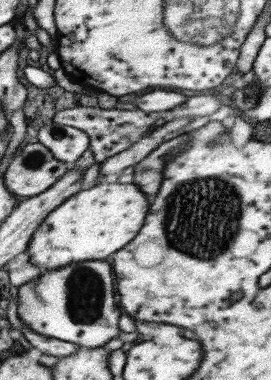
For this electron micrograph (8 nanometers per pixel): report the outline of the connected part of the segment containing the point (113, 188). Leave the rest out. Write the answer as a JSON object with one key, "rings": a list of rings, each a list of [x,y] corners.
{"rings":[[[100,180],[92,187],[79,190],[76,194],[69,196],[46,215],[46,218],[35,228],[25,248],[28,260],[44,271],[62,268],[65,264],[81,260],[103,260],[112,252],[119,251],[124,244],[128,244],[136,236],[136,232],[140,230],[144,222],[148,208],[146,195],[134,182],[121,184],[115,180],[108,184]]]}

